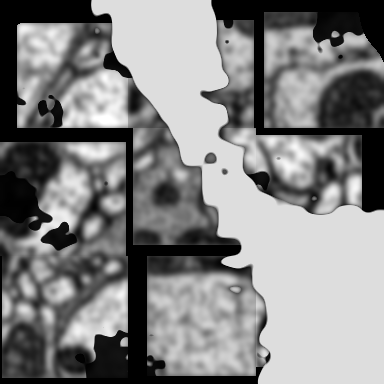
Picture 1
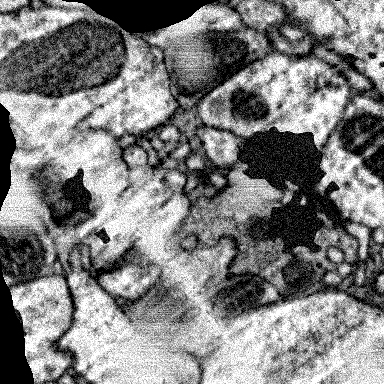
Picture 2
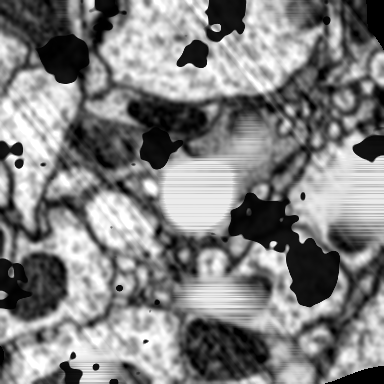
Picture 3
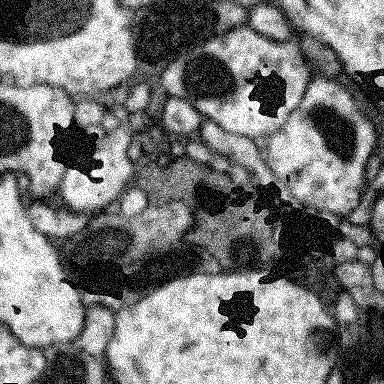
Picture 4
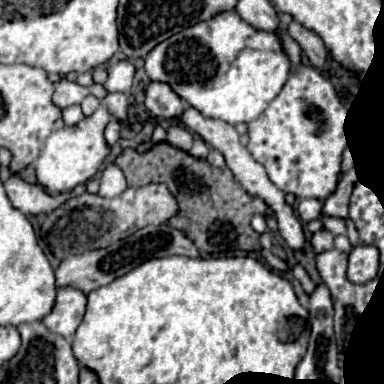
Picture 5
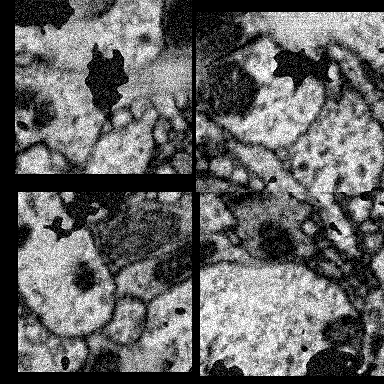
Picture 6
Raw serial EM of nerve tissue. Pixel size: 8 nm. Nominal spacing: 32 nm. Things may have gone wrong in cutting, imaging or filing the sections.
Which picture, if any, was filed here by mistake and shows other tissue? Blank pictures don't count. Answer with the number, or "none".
none

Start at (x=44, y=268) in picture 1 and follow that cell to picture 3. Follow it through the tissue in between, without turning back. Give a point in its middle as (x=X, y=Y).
(x=345, y=99)

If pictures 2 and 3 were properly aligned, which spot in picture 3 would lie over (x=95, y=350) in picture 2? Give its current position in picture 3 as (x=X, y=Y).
(x=19, y=127)

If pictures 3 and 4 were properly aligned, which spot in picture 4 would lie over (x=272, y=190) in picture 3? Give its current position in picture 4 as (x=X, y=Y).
(x=253, y=174)

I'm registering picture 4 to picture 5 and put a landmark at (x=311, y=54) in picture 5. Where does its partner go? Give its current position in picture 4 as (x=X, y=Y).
(x=328, y=66)

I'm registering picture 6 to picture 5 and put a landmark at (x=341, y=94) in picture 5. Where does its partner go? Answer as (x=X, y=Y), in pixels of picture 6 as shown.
(x=380, y=113)

